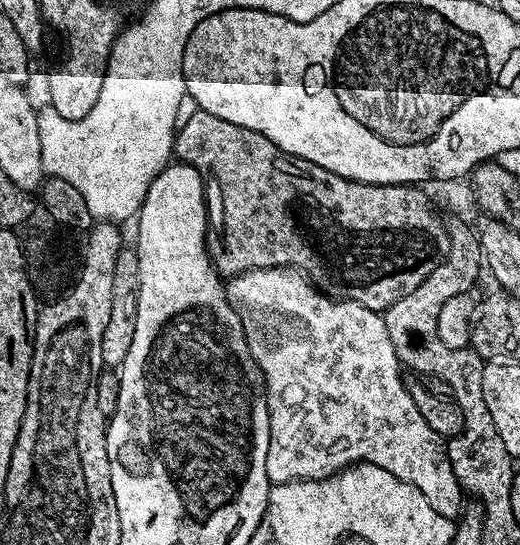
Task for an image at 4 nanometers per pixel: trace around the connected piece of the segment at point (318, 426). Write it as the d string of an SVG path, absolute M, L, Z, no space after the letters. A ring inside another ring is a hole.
M288 266L248 270L242 274L236 274L225 282L225 295L239 316L247 340L247 348L251 352L255 364L265 376L263 393L269 409L267 476L270 483L317 482L320 478L329 478L332 474L339 473L347 466L358 462L370 462L391 472L391 476L399 476L401 482L409 482L415 488L419 488L419 492L423 492L423 496L427 496L427 504L431 504L431 508L435 512L439 512L439 516L456 519L460 515L463 509L463 491L456 480L452 464L449 463L446 443L441 435L433 431L431 424L427 424L427 420L423 420L423 412L419 412L419 408L415 408L415 400L411 400L409 389L405 387L403 367L397 360L397 353L391 344L391 336L387 336L387 324L376 309L363 308L354 302L338 300L322 294L301 271Z

